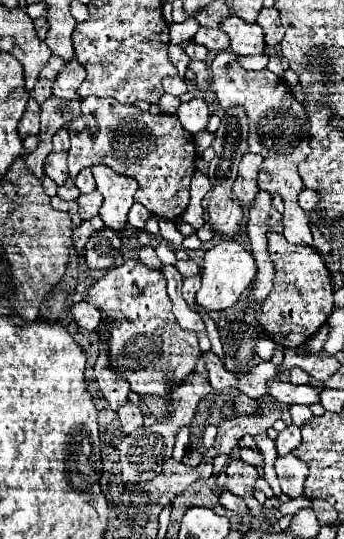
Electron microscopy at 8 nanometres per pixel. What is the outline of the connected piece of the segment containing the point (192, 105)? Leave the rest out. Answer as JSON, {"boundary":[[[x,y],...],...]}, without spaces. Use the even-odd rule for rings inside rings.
{"boundary":[[[193,98],[179,106],[179,122],[191,134],[199,134],[209,124],[209,106],[203,98]]]}

